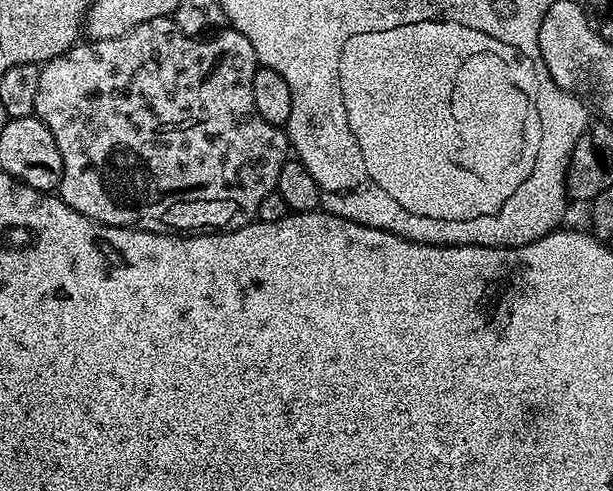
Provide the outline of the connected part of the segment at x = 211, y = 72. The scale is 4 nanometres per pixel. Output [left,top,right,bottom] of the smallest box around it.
[34,17,288,231]

